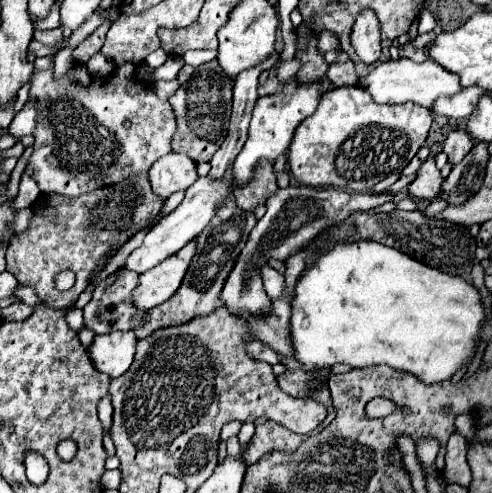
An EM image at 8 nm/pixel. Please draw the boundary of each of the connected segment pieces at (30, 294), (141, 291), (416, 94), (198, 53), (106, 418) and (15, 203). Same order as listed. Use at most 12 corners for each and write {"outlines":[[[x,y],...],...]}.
{"outlines":[[[18,284],[16,296],[28,306],[38,306],[36,292]],[[188,242],[140,274],[132,306],[150,310],[168,300],[196,252]],[[388,60],[358,82],[376,104],[458,92],[460,78],[434,60]],[[190,50],[185,64],[195,68],[213,60],[216,50]],[[110,396],[98,402],[98,418],[104,430],[112,424]],[[22,174],[20,190],[10,208],[30,208],[40,188],[28,174]]]}

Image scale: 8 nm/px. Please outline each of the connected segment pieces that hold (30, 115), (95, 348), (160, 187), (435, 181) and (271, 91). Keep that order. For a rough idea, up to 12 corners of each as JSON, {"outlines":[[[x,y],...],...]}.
{"outlines":[[[32,102],[14,116],[10,134],[32,134],[36,110]],[[134,332],[94,336],[88,356],[110,378],[122,376],[136,350]],[[168,152],[148,176],[162,198],[186,190],[198,178],[186,154]],[[430,156],[408,192],[434,200],[442,190],[442,174]],[[278,78],[266,80],[258,88],[258,96],[274,96],[282,92],[284,84]]]}

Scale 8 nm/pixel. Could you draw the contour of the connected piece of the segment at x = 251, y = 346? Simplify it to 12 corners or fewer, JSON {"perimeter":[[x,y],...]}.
{"perimeter":[[259,340],[248,342],[251,358],[270,365],[280,362],[279,354]]}

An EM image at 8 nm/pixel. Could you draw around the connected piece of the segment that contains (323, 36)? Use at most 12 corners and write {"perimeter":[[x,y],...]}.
{"perimeter":[[320,32],[320,52],[338,48],[332,32]]}

